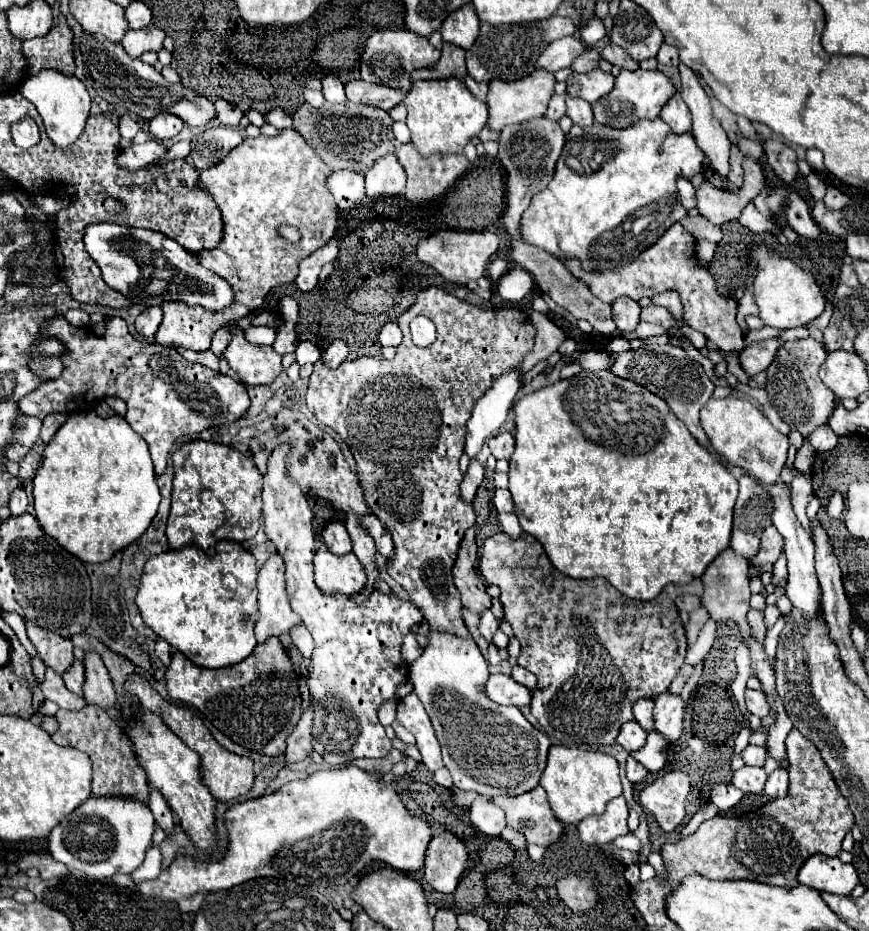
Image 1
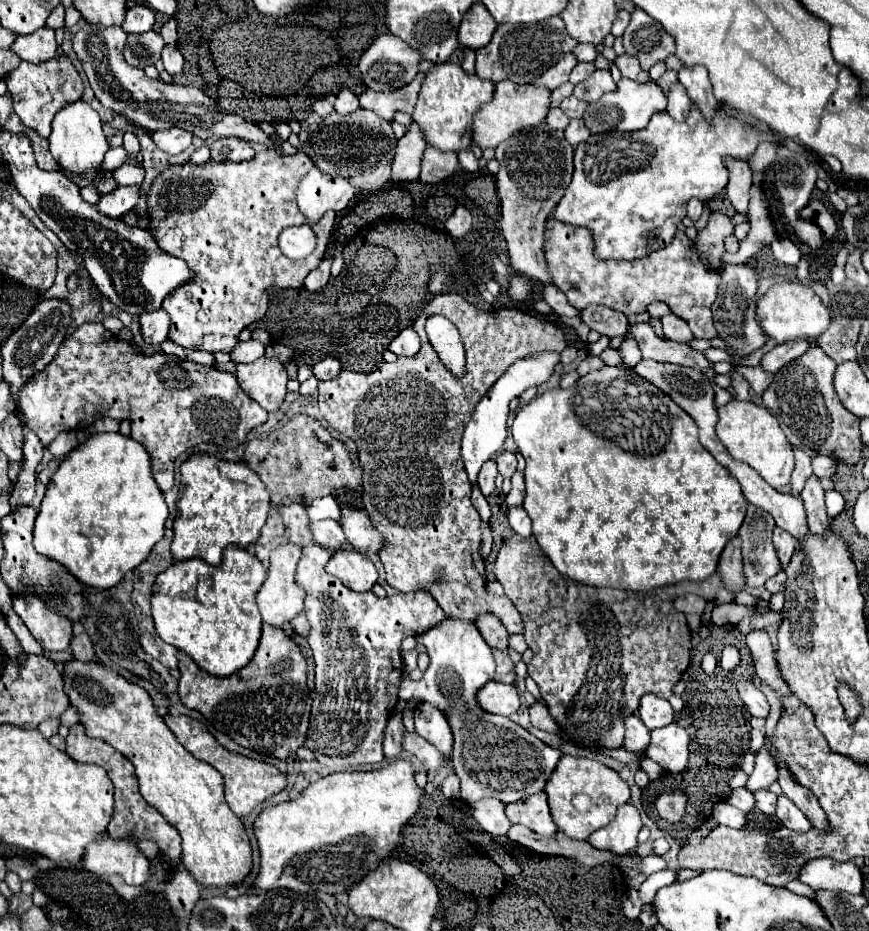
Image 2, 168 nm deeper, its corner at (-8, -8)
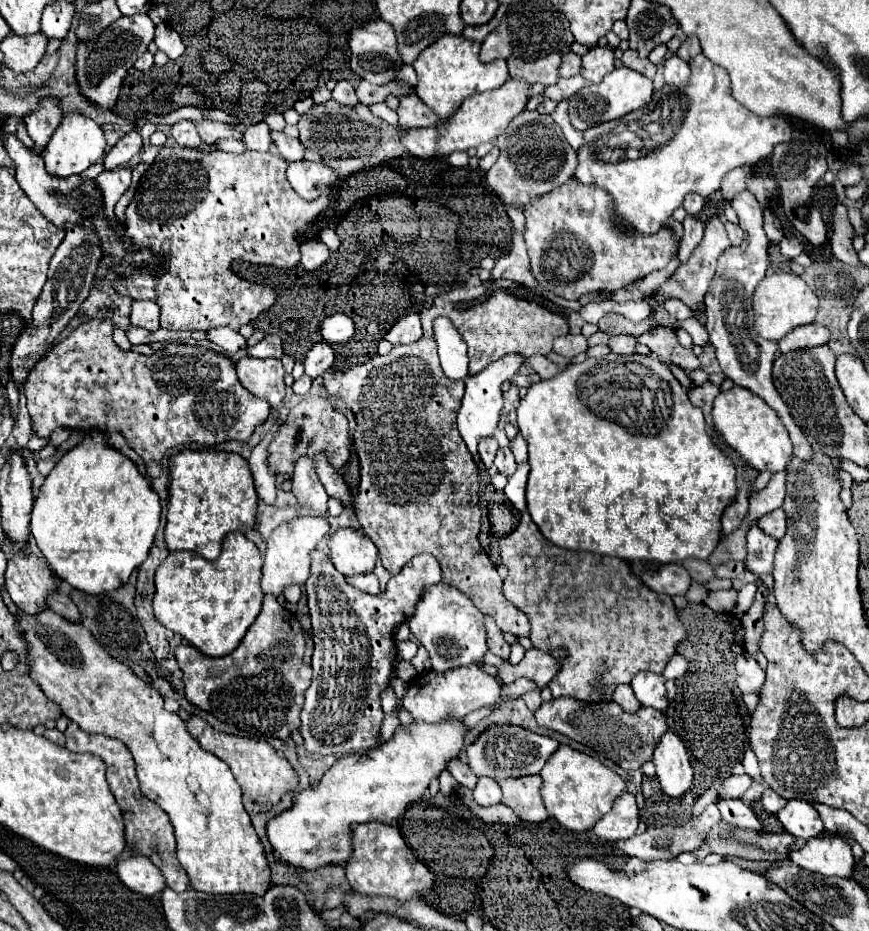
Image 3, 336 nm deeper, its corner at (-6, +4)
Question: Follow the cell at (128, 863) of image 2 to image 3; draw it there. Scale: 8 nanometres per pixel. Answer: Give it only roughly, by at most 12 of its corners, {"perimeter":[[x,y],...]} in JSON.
{"perimeter":[[149,858],[119,862],[121,882],[133,892],[157,894],[165,878]]}

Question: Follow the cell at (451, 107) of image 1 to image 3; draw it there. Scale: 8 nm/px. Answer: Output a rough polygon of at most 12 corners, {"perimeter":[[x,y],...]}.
{"perimeter":[[445,34],[413,62],[415,94],[449,122],[467,96],[499,88],[505,60]]}

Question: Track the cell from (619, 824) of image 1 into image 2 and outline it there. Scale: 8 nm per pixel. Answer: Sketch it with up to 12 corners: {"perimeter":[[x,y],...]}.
{"perimeter":[[633,804],[593,832],[587,842],[599,850],[631,854],[641,818]]}

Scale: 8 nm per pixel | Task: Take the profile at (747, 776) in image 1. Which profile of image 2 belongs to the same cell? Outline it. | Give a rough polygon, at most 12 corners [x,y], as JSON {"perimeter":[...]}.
{"perimeter":[[757,790],[755,804],[773,816],[777,796],[771,790]]}

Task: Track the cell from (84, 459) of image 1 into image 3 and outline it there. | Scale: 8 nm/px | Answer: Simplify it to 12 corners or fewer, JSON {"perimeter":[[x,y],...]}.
{"perimeter":[[93,430],[45,478],[31,534],[101,594],[141,566],[161,504]]}

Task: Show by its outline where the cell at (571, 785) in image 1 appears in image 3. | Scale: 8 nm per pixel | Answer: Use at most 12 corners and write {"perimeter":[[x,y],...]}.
{"perimeter":[[559,746],[541,796],[567,830],[591,828],[625,792],[597,758]]}

